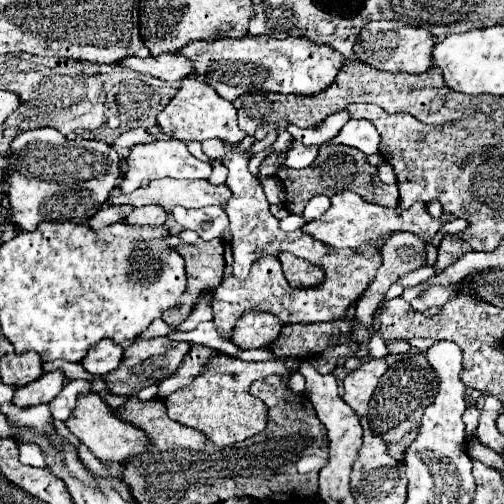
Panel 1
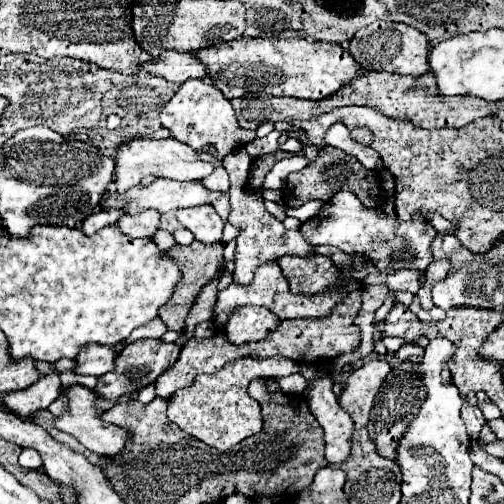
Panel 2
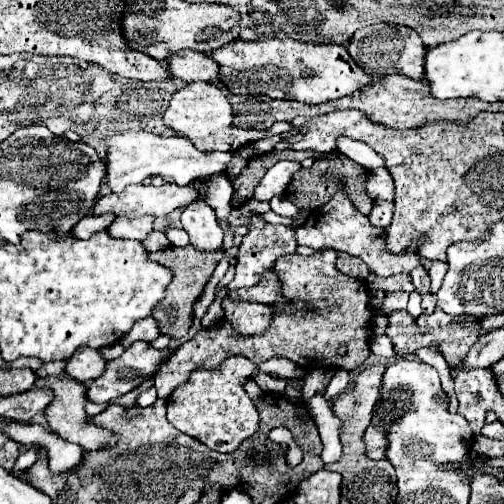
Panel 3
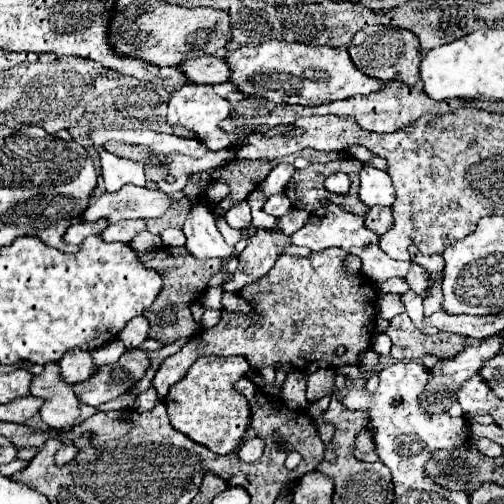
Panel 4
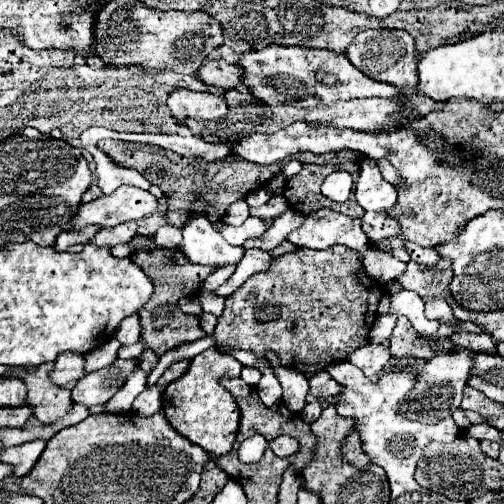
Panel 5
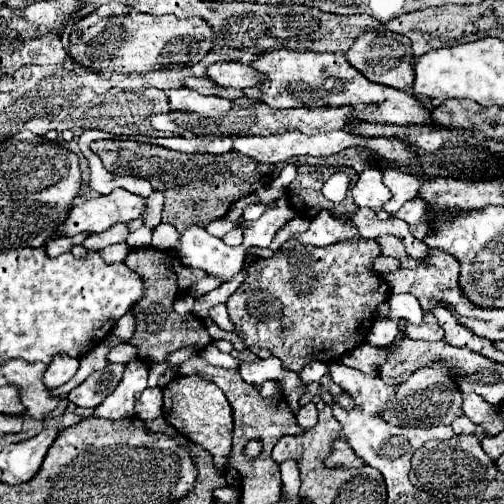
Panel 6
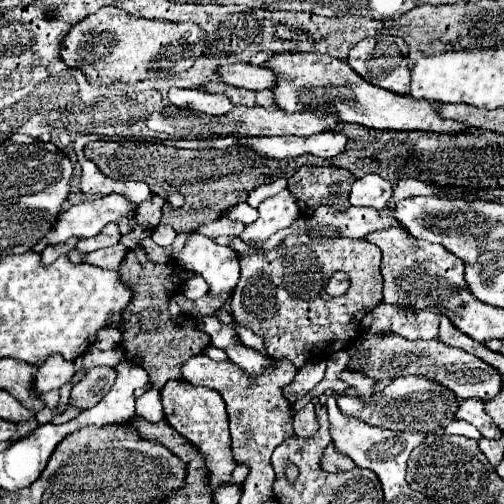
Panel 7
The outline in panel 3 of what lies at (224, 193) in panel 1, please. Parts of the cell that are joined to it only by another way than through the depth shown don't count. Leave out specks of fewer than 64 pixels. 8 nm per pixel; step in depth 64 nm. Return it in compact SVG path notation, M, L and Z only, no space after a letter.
M130 184L120 194L106 194L98 198L98 202L92 208L92 216L102 214L114 214L114 216L166 216L172 210L180 208L182 204L190 204L198 200L198 190L192 186L176 186L176 184L164 184L164 186L144 186L144 184Z

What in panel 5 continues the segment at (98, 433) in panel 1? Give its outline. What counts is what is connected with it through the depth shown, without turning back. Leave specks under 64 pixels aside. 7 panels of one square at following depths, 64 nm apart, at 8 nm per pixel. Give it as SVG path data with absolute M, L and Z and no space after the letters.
M46 362L34 370L28 370L24 366L12 366L6 374L2 374L2 378L18 376L26 384L26 388L28 388L26 404L32 406L32 414L42 424L56 422L58 418L66 416L72 408L70 392L48 380L50 370L52 370L52 362Z

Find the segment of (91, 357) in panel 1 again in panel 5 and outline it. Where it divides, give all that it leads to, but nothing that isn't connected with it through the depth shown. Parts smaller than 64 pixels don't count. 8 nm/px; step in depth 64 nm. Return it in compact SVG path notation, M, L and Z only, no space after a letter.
M64 352L54 360L54 370L50 372L50 380L54 384L66 386L70 380L84 376L84 358L72 352Z

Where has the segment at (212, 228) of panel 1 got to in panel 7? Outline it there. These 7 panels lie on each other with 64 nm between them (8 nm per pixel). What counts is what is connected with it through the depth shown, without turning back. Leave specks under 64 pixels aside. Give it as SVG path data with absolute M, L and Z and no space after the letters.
M192 234L176 260L184 270L194 270L206 280L210 296L232 296L240 264L238 254L230 246L218 246L202 234Z

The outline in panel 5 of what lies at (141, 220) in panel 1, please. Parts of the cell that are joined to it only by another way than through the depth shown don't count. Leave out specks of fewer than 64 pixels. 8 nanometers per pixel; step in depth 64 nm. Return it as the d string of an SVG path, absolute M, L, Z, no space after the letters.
M128 222L128 224L120 224L114 228L100 230L90 242L96 246L116 246L116 244L130 242L134 234L136 234L136 222Z

